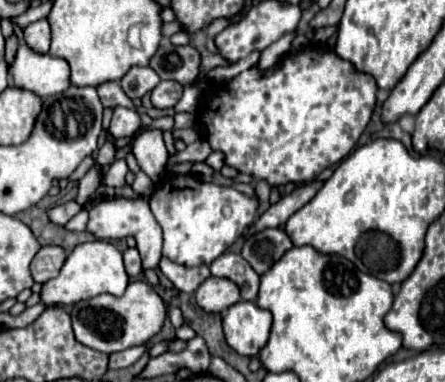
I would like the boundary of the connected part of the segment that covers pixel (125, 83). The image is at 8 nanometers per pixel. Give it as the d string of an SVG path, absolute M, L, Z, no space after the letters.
M134 66L134 68L130 68L126 74L124 74L124 78L120 80L120 84L122 84L122 90L126 92L126 96L128 98L142 98L144 94L148 94L150 90L154 90L154 86L160 82L160 78L158 78L158 74L150 68L150 66L144 66L144 68L140 68L140 66Z

